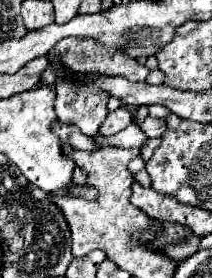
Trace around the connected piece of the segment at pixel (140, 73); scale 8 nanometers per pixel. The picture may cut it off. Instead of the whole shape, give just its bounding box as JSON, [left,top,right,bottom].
[55,38,149,82]

